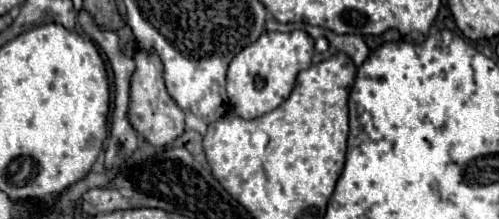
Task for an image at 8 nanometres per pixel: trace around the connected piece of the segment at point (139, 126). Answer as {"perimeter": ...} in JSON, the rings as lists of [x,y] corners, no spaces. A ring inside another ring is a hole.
{"perimeter":[[[140,49],[134,55],[136,61],[136,71],[132,75],[132,87],[130,87],[130,111],[128,119],[132,121],[132,127],[144,135],[152,145],[164,147],[176,137],[182,135],[184,131],[184,111],[176,105],[176,101],[168,95],[162,79],[162,61],[154,49],[144,51]]]}

